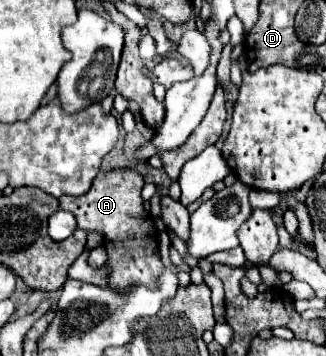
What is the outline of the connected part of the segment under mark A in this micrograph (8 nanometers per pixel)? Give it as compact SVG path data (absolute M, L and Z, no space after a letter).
M116 168L110 172L98 172L98 176L92 182L92 188L82 194L82 196L62 196L60 198L60 208L68 210L76 216L78 228L82 230L98 230L104 236L104 246L108 250L108 266L112 270L110 274L110 288L114 290L126 290L134 284L144 284L148 288L156 286L158 274L162 272L162 260L160 260L160 250L158 250L158 232L156 226L152 222L152 218L148 218L146 210L144 210L144 200L140 196L140 190L144 186L144 176L136 170L130 168Z

